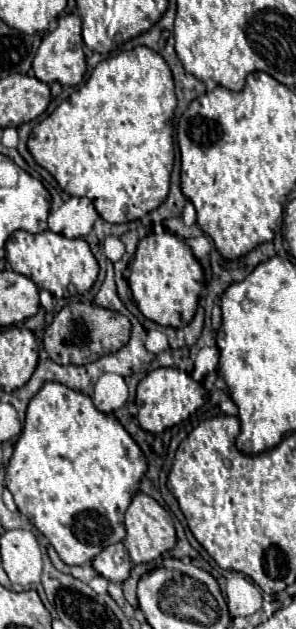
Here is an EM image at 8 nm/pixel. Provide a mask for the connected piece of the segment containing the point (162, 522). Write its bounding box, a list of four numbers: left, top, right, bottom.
[124,493,176,563]

